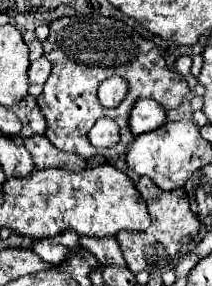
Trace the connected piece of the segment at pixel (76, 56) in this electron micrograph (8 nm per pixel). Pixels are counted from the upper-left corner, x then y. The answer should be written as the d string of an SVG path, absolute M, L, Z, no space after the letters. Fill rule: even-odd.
M61 17L49 25L49 37L43 43L43 49L45 57L53 63L53 71L45 81L45 89L37 97L37 105L47 119L45 137L57 149L77 153L83 159L91 159L95 155L113 159L125 153L129 143L135 139L129 129L129 113L137 99L147 97L165 103L165 109L177 109L191 91L187 81L167 67L167 61L151 39L145 39L133 27L113 17ZM111 75L121 75L129 81L129 95L117 109L105 109L97 101L99 83L103 79L109 79ZM101 117L111 117L121 127L121 141L111 149L97 149L87 139L87 131Z

